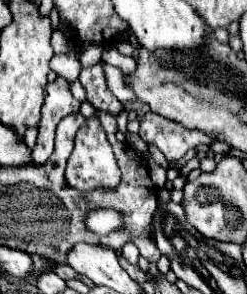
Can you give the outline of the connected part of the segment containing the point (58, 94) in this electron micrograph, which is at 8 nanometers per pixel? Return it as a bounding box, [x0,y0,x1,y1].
[33,79,79,165]

